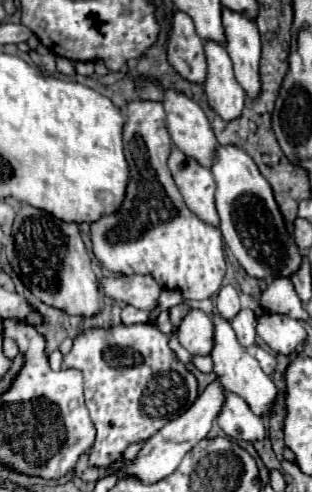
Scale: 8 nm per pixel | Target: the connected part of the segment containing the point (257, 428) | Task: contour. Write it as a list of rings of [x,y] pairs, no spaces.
[[[225,391],[225,403],[217,417],[219,427],[225,431],[225,435],[245,441],[257,441],[265,435],[265,427],[261,423],[261,417],[257,417],[251,407],[235,393]]]

